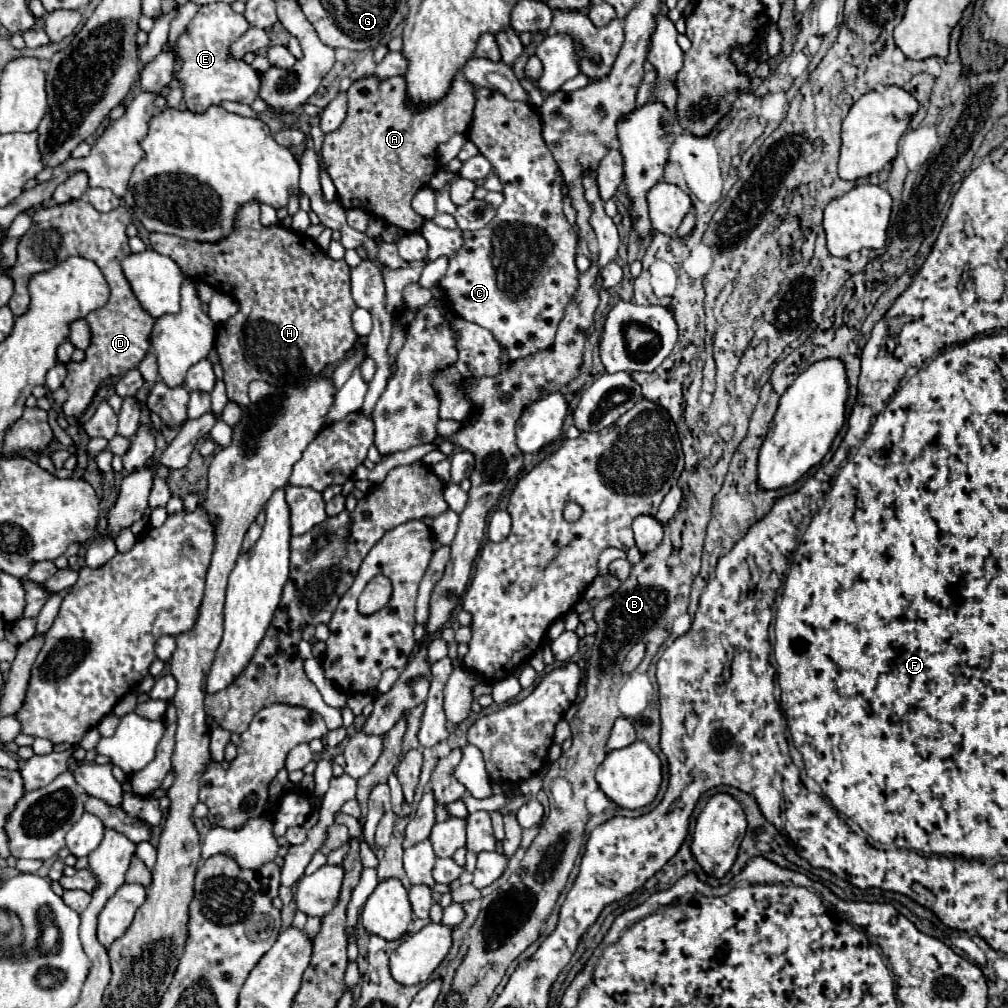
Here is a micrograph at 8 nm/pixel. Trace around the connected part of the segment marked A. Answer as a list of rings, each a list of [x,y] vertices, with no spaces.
[[[457,74],[449,94],[441,102],[425,110],[409,110],[405,108],[407,94],[401,76],[383,82],[375,80],[375,76],[355,80],[347,90],[347,116],[335,132],[325,136],[321,150],[341,206],[363,208],[365,212],[381,216],[387,224],[405,230],[421,230],[425,218],[411,208],[411,198],[435,174],[431,168],[437,146],[453,134],[465,134],[469,130],[477,100],[475,90],[471,82]]]

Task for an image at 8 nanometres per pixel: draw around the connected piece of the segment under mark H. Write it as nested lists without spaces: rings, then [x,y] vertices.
[[[245,202],[237,212],[233,232],[217,242],[185,240],[159,232],[151,232],[149,240],[153,250],[173,258],[187,278],[195,282],[203,280],[205,284],[211,284],[213,290],[229,294],[239,302],[239,312],[217,326],[215,350],[219,352],[219,362],[225,372],[223,382],[227,384],[227,396],[241,408],[247,408],[249,404],[247,388],[251,380],[265,380],[277,386],[281,384],[279,376],[291,366],[311,366],[311,374],[319,374],[327,364],[343,360],[357,344],[359,336],[351,326],[351,314],[357,304],[351,296],[351,268],[347,262],[331,260],[307,234],[299,234],[281,224],[263,226],[259,222],[259,202]]]

